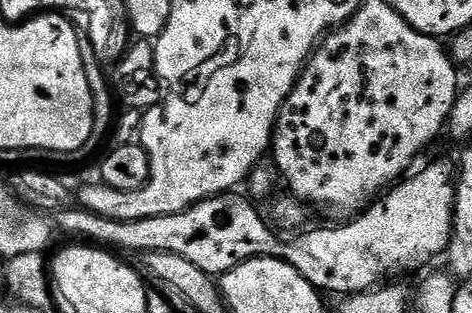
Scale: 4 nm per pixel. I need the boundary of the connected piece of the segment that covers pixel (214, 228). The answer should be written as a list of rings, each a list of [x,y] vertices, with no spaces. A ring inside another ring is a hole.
[[[430,164],[427,168],[420,168],[407,175],[397,186],[391,187],[381,197],[382,204],[371,203],[365,211],[355,215],[351,224],[303,231],[298,234],[303,236],[287,244],[277,236],[279,233],[268,220],[266,225],[265,218],[254,205],[257,203],[249,195],[241,196],[238,190],[201,200],[180,214],[114,220],[96,215],[86,208],[83,211],[73,208],[53,213],[52,224],[57,231],[85,235],[90,239],[87,241],[102,246],[112,244],[126,250],[136,250],[139,254],[180,254],[180,258],[188,258],[192,266],[200,266],[204,274],[215,278],[221,278],[225,272],[249,260],[271,256],[277,260],[287,260],[323,294],[368,292],[401,277],[398,276],[401,272],[424,267],[429,260],[436,259],[441,252],[443,255],[450,247],[454,230],[455,169],[446,164]]]

